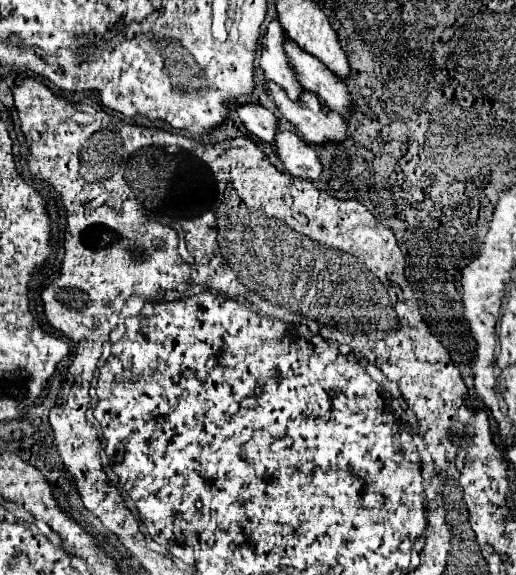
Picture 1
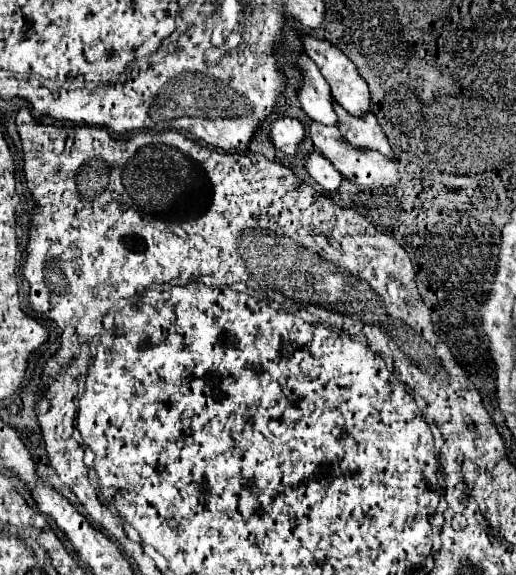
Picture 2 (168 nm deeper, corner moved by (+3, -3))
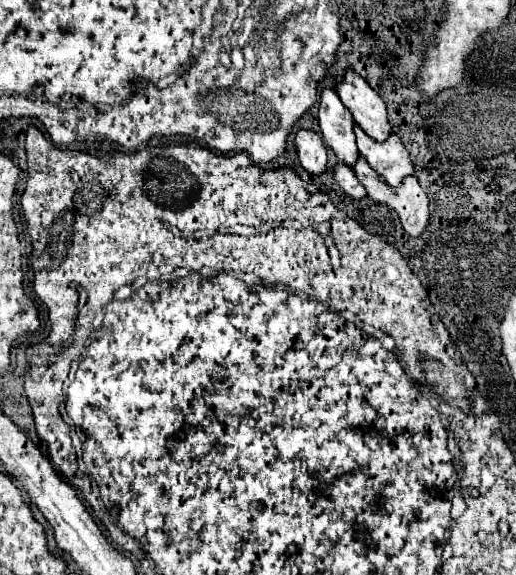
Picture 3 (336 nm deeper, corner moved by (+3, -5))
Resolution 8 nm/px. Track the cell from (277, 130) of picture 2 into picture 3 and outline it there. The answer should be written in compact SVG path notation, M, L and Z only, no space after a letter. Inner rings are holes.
M299 131L295 135L295 147L299 151L299 161L303 169L307 169L313 175L323 175L329 171L327 149L323 145L323 139L317 133Z

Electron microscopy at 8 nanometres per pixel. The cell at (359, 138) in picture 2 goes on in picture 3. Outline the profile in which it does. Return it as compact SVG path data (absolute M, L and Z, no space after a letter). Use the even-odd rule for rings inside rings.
M355 127L357 147L361 157L379 173L391 187L399 187L403 177L415 175L413 161L401 139L393 133L387 141L373 141L365 131Z

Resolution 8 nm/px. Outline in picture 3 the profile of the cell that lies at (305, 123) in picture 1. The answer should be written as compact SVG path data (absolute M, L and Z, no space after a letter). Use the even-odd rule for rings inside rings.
M359 157L353 171L357 179L367 187L367 193L373 201L397 211L399 221L407 235L415 239L421 237L421 233L429 225L429 199L427 199L425 189L419 185L415 177L403 179L401 187L389 187L383 181L383 177L379 177L379 173L375 173L367 165L367 161L363 161L363 157Z

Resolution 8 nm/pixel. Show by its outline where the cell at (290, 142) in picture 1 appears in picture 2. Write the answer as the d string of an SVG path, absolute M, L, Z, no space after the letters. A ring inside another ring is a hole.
M307 153L303 161L305 161L305 171L317 185L321 185L327 191L335 191L339 187L343 175L321 153Z

